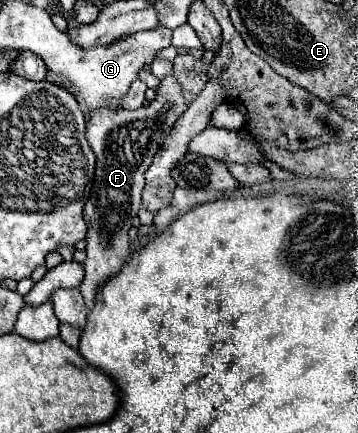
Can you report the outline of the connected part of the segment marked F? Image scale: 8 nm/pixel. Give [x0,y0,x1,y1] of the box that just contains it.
[79,76,187,308]

